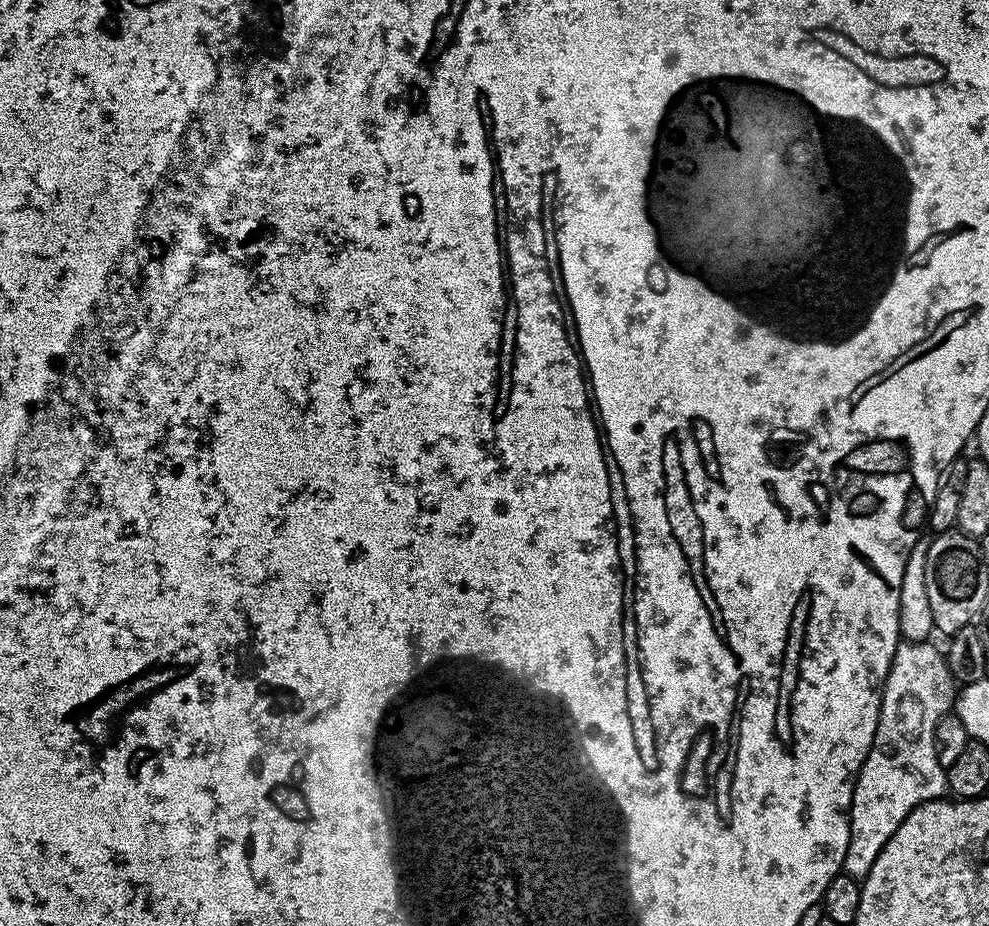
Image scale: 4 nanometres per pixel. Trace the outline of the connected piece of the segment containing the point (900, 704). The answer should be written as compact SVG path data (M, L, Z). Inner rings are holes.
M928 640L901 642L896 648L888 677L884 683L884 691L880 698L880 717L878 730L874 734L874 742L864 759L864 765L854 781L852 790L852 806L848 813L850 822L850 842L846 846L846 858L843 871L849 876L862 878L874 866L874 858L886 846L886 842L902 826L906 817L919 804L941 799L948 792L946 770L938 762L934 750L934 730L943 716L953 711L954 701L958 695L957 685L948 668L948 658Z

